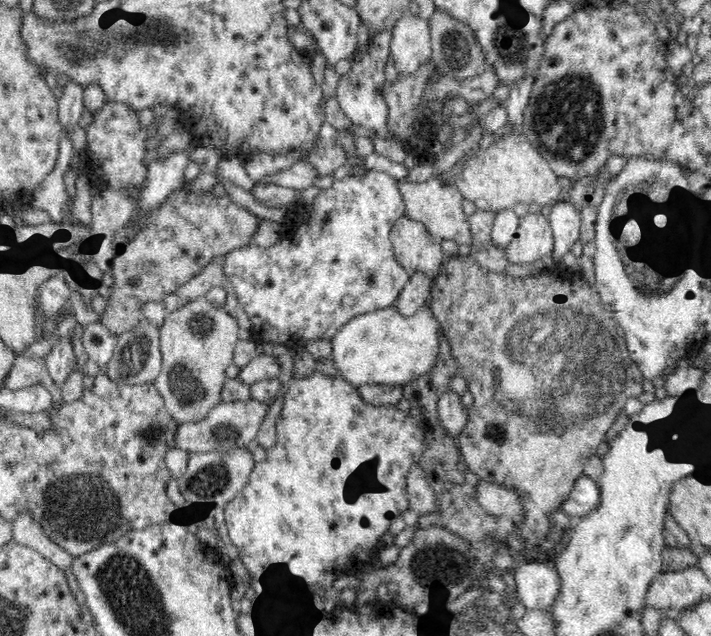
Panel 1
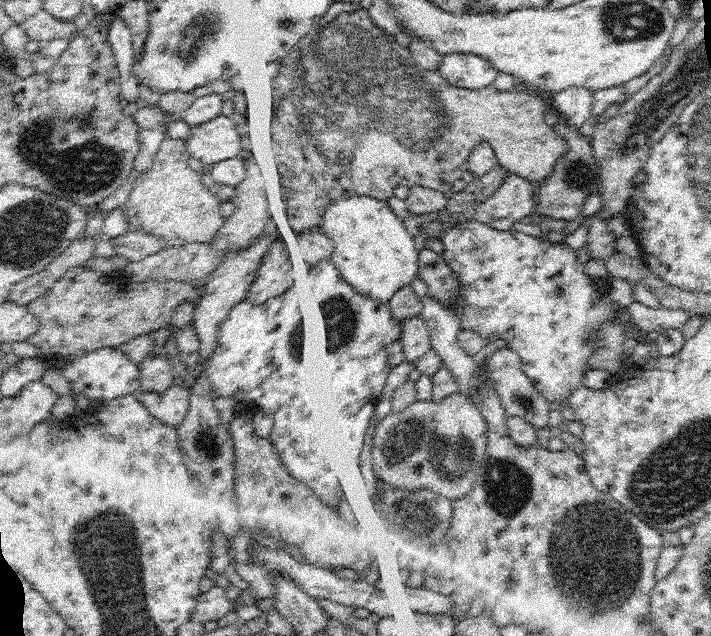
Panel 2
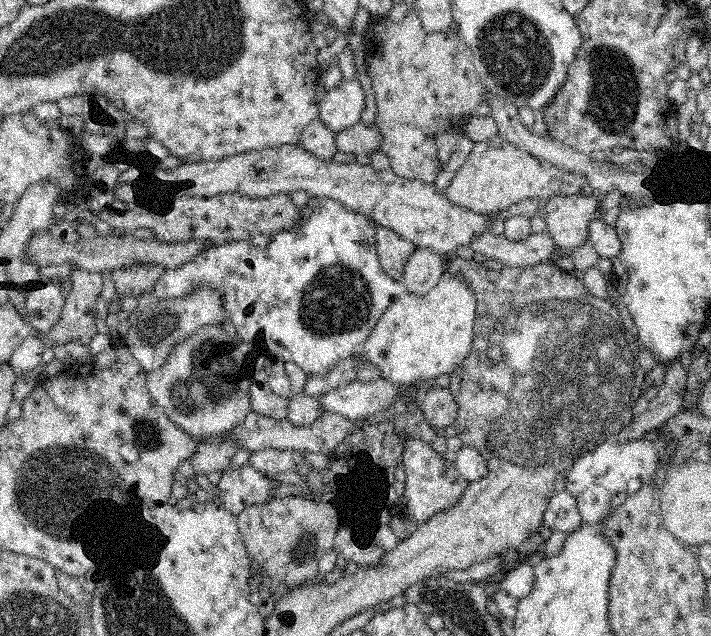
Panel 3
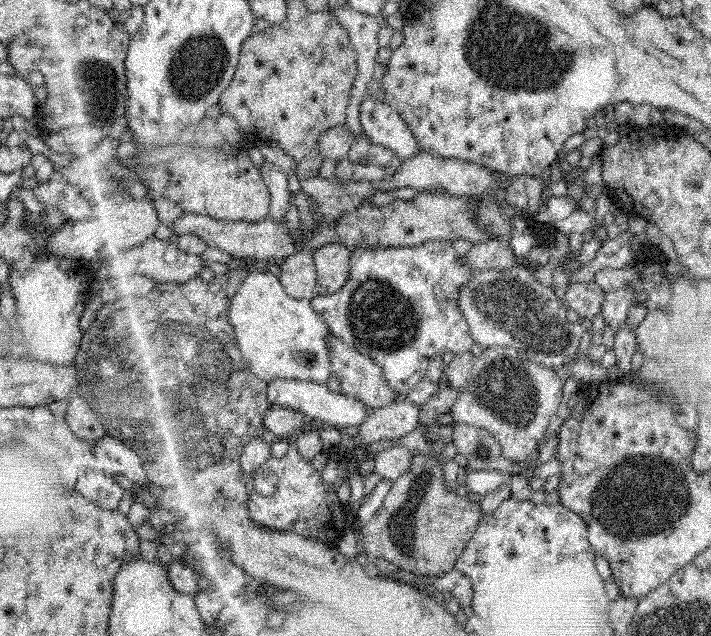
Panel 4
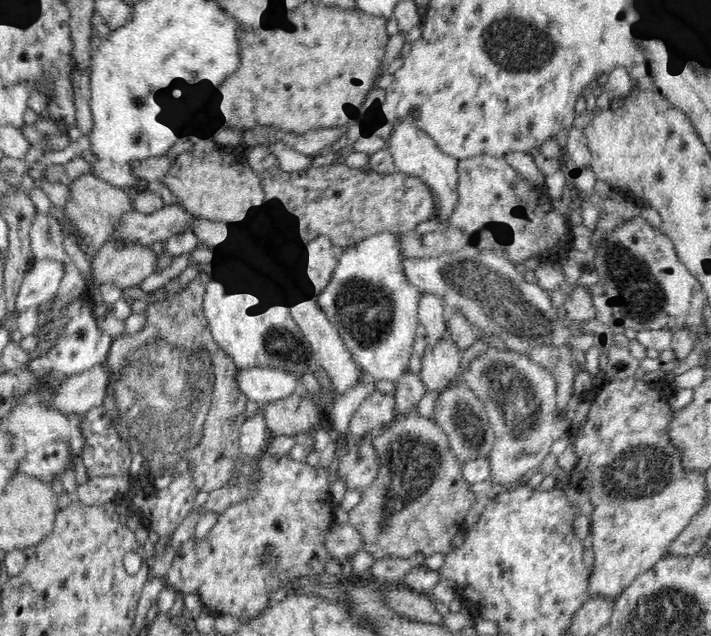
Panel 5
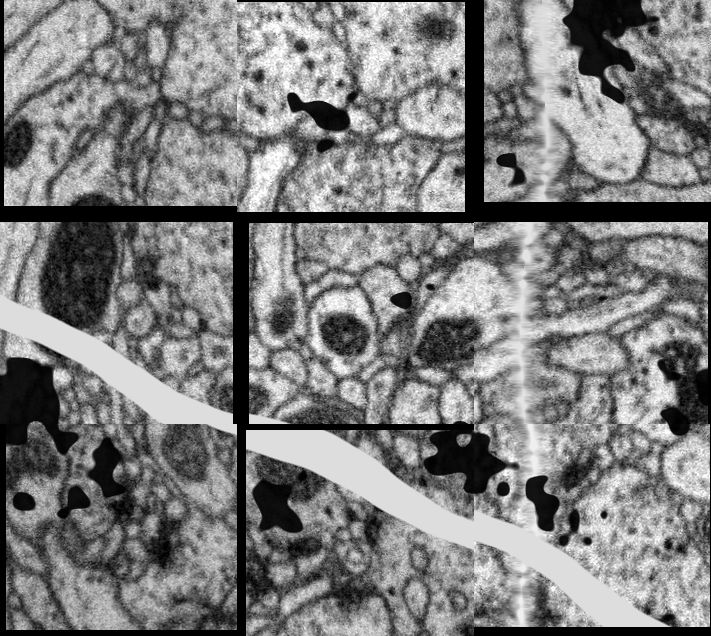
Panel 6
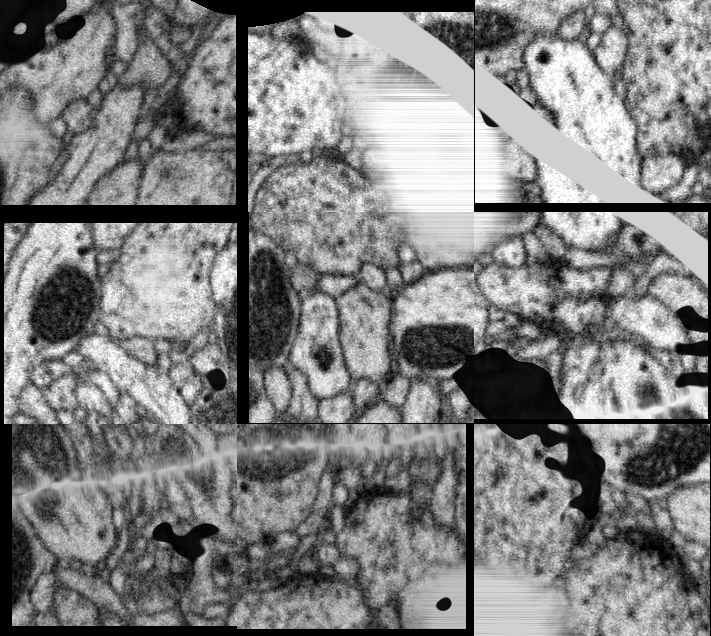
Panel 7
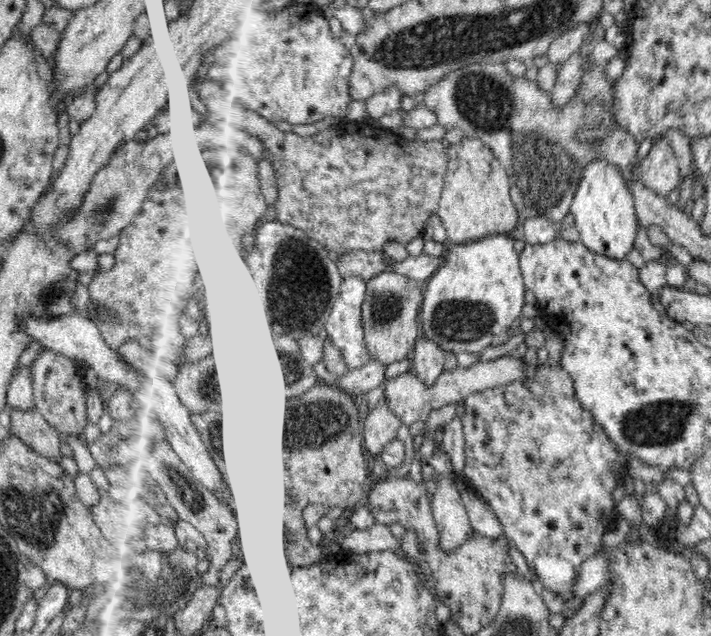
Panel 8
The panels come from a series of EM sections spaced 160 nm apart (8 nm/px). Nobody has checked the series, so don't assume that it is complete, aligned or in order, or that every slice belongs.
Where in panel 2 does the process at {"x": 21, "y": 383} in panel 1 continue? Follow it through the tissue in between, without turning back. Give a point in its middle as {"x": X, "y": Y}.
{"x": 485, "y": 632}

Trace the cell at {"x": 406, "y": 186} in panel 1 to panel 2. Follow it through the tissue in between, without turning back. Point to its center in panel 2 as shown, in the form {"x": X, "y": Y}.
{"x": 197, "y": 260}

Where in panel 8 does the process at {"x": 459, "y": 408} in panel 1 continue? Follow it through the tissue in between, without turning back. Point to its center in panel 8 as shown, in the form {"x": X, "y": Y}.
{"x": 380, "y": 426}

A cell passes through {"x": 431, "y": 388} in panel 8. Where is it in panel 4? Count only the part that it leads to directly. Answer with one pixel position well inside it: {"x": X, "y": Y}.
{"x": 8, "y": 382}

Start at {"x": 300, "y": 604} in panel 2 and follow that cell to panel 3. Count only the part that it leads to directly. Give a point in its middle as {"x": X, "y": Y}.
{"x": 417, "y": 211}

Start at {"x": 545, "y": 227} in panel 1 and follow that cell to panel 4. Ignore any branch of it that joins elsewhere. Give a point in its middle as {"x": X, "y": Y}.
{"x": 126, "y": 223}

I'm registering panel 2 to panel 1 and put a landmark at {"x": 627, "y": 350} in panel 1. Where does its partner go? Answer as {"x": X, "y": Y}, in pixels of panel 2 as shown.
{"x": 320, "y": 24}

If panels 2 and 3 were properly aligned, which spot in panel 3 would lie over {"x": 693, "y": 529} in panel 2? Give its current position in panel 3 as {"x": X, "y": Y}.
{"x": 78, "y": 601}

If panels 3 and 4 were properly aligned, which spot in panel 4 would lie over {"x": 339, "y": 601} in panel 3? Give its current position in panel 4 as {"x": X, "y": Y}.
{"x": 374, "y": 609}

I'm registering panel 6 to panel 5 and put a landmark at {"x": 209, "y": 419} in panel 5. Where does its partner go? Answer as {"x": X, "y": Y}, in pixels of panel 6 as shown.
{"x": 499, "y": 408}

